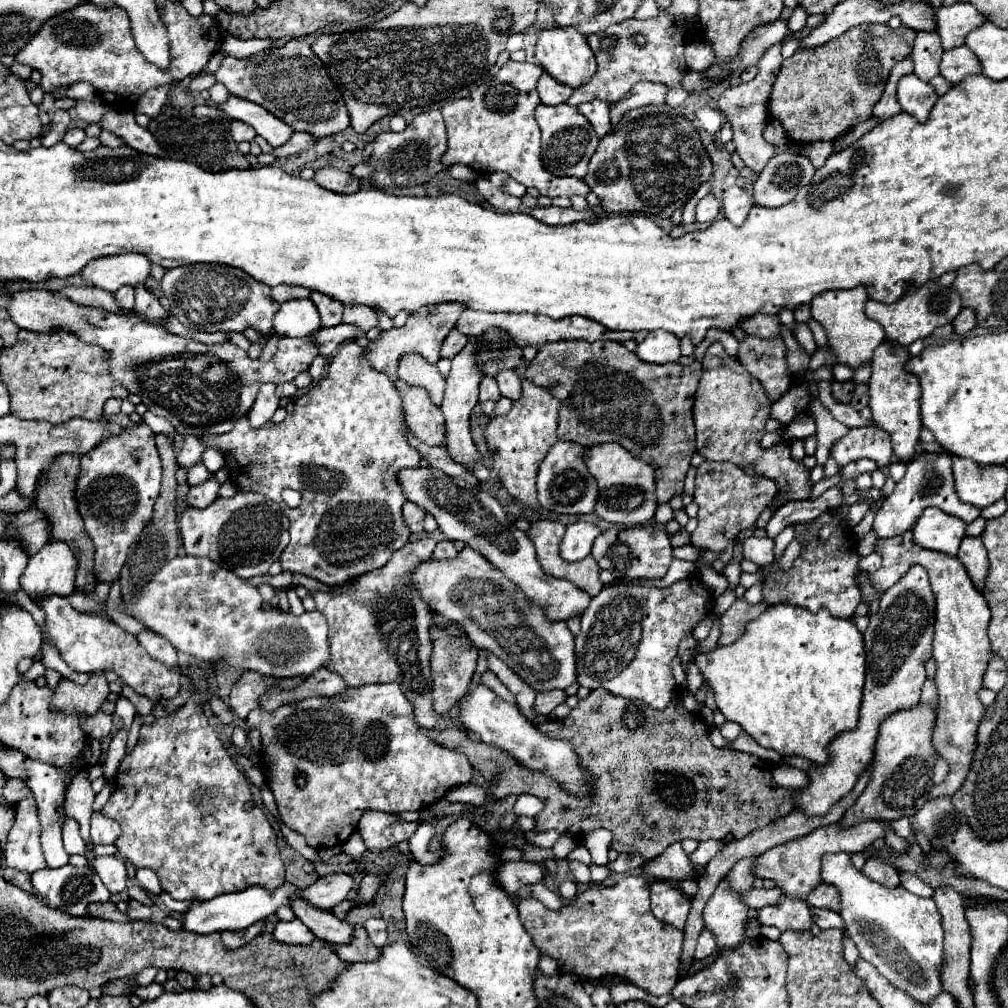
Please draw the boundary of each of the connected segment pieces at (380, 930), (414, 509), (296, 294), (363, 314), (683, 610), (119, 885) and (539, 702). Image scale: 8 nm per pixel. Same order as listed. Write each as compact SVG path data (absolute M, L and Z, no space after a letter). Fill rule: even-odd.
M369 918L363 926L365 926L371 942L373 942L377 948L387 944L387 928L385 928L385 922L383 922L381 918Z
M405 502L403 520L407 522L411 532L421 532L423 530L423 520L425 520L425 510L421 506L417 506L415 502Z
M279 284L271 290L271 298L275 298L277 302L287 302L287 300L293 300L293 298L309 298L309 290L301 288L301 286Z
M345 304L343 306L343 322L347 324L363 324L363 332L377 326L377 316L369 306L361 304Z
M685 578L667 588L643 586L643 584L615 584L603 588L581 618L581 632L575 638L575 654L577 654L577 682L585 688L605 688L617 696L639 698L649 706L663 710L671 700L671 692L675 690L675 680L671 674L671 662L677 654L677 646L681 638L697 626L697 622L711 612L713 596L699 582L699 578Z
M97 856L93 860L93 868L111 894L125 890L127 872L125 872L125 864L121 860L117 860L115 856Z
M563 690L537 692L537 698L535 698L535 704L533 704L533 708L535 708L535 712L537 712L537 714L541 714L541 716L547 716L547 714L551 714L551 710L553 710L557 704L565 702L565 698L567 698L567 694L565 694Z

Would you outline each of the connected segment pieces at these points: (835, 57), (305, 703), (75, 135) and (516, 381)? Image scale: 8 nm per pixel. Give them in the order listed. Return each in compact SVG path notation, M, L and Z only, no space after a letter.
M863 24L813 52L795 52L783 60L773 84L769 100L771 116L783 124L789 140L805 144L835 140L873 116L873 106L885 90L889 70L913 50L915 34L908 27L893 31L887 24Z
M397 684L359 686L347 690L347 694L305 698L283 704L277 710L257 708L249 712L247 728L261 732L261 772L275 796L281 820L303 834L313 848L343 844L355 830L363 810L419 812L441 800L449 788L469 782L473 774L463 752L439 746L421 732L413 704Z
M69 128L67 132L65 132L65 136L63 136L63 142L67 144L67 146L71 146L71 148L75 148L77 144L81 144L85 140L85 132L81 130L81 128Z
M501 370L501 372L497 372L495 380L497 380L499 390L501 390L503 396L507 396L511 400L519 398L519 394L521 394L521 378L513 370Z

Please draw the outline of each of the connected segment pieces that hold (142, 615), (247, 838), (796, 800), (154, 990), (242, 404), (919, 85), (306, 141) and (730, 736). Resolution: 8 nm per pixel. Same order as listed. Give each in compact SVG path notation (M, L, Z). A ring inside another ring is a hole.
M185 556L173 558L163 570L159 570L153 580L139 592L133 592L133 604L127 606L121 602L125 614L141 620L149 630L165 636L179 652L185 652L193 658L221 664L227 670L253 670L263 676L275 678L293 678L293 676L311 676L319 668L327 666L331 660L329 640L327 640L327 620L321 612L303 612L295 616L293 612L283 612L265 602L255 586L247 580L235 576L235 572L225 570L209 558Z
M191 668L189 676L197 686L197 694L174 714L157 718L149 726L143 724L137 746L121 760L115 776L115 790L101 808L105 816L121 826L121 836L115 846L135 868L151 868L163 890L175 900L211 900L221 894L245 890L253 884L275 890L285 882L285 868L279 856L275 830L263 810L253 802L247 778L235 766L203 714L205 698L199 692L207 690L205 672Z
M911 566L881 598L879 612L871 616L869 628L865 630L865 650L867 650L867 676L863 688L863 702L859 724L855 730L841 732L827 746L829 760L825 764L815 764L807 770L809 784L797 788L791 798L793 810L807 816L823 816L829 808L843 798L857 782L863 768L867 768L873 758L875 738L879 724L897 710L911 710L919 704L921 688L925 682L925 660L931 658L931 638L933 638L935 606L929 588L927 572L921 566Z
M153 982L153 984L149 984L149 986L137 986L133 992L135 992L141 1000L155 1000L155 998L159 998L165 990L163 990L161 984Z
M21 290L11 294L7 312L19 328L33 332L69 328L83 342L103 346L103 350L111 354L111 372L115 378L131 394L139 394L151 412L165 416L181 436L191 434L201 438L205 434L229 432L235 420L249 412L261 384L291 382L297 374L309 370L319 354L319 346L315 344L317 332L313 332L303 338L283 336L277 354L269 362L261 358L251 360L243 348L231 342L195 342L159 326L139 322L137 318L121 318L99 308L75 304L47 290Z
M907 74L899 80L897 98L907 114L915 116L919 122L925 122L937 102L937 92L929 82L923 82L915 74Z
M295 132L285 146L281 146L281 148L271 148L263 138L255 136L255 142L261 146L261 150L263 150L263 152L269 152L269 154L273 154L273 156L277 156L277 158L281 158L281 156L283 156L283 158L285 158L285 156L293 156L293 154L297 154L297 152L301 152L301 150L307 150L307 148L315 146L317 140L319 140L319 138L313 136L313 134L309 134L309 132Z
M725 722L725 724L719 728L719 732L727 738L727 742L733 742L733 740L737 740L737 736L743 732L743 728L741 728L739 724L735 724L735 722Z

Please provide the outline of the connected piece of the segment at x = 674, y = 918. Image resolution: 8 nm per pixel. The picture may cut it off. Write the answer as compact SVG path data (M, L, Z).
M671 882L651 884L651 910L657 920L667 922L675 928L683 928L689 914L689 906L691 898L677 890Z

